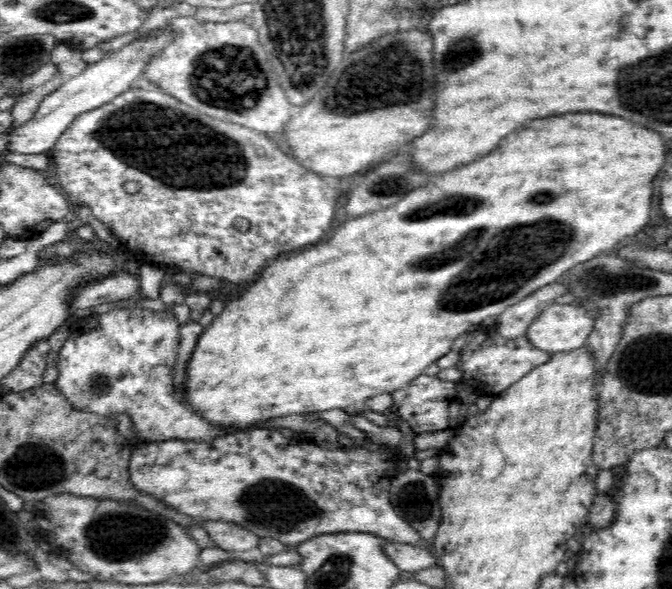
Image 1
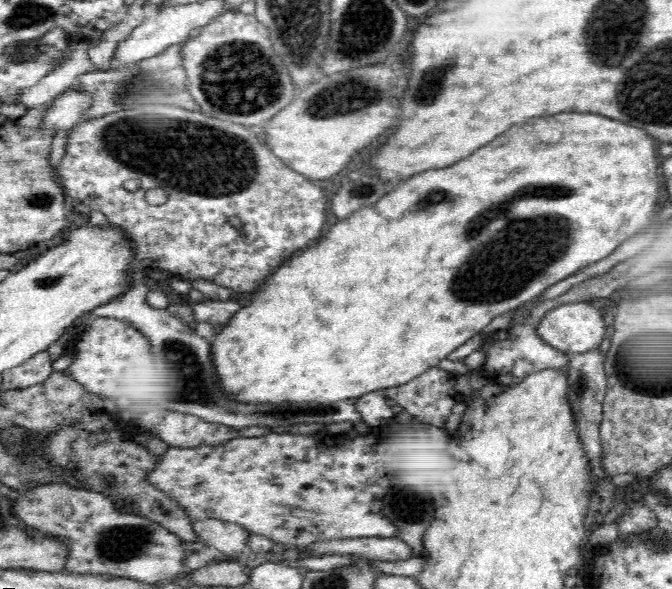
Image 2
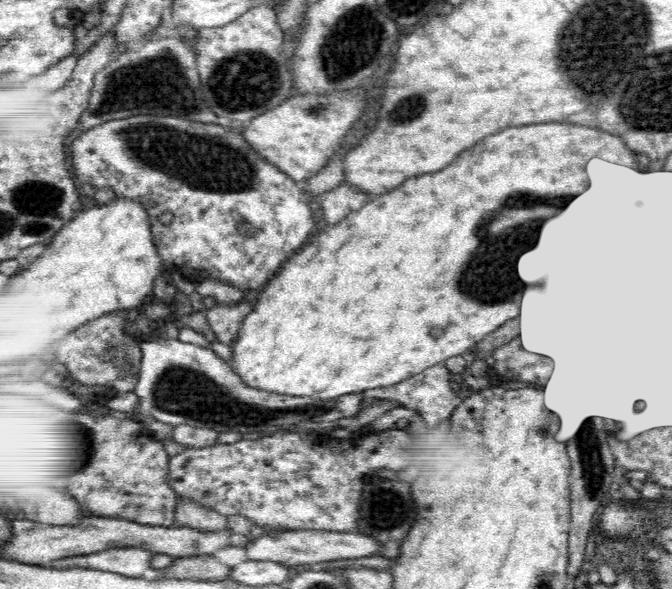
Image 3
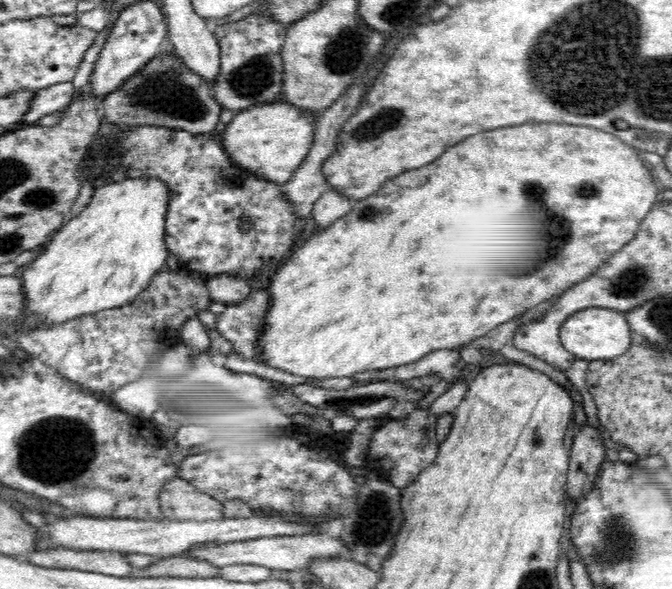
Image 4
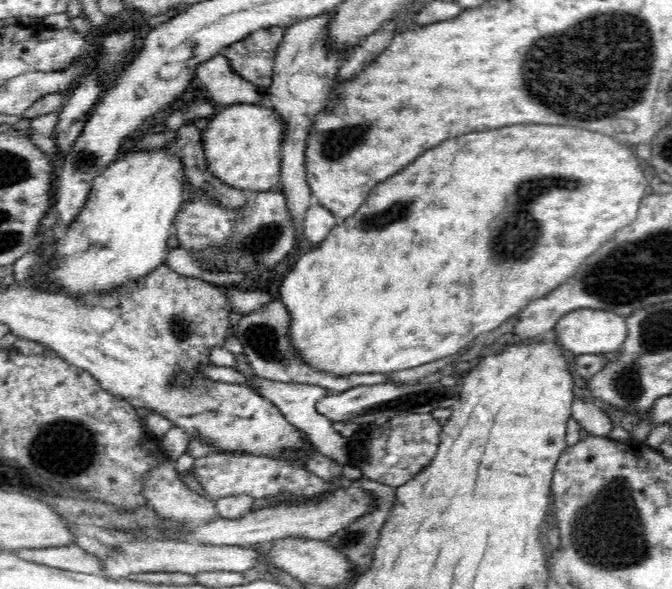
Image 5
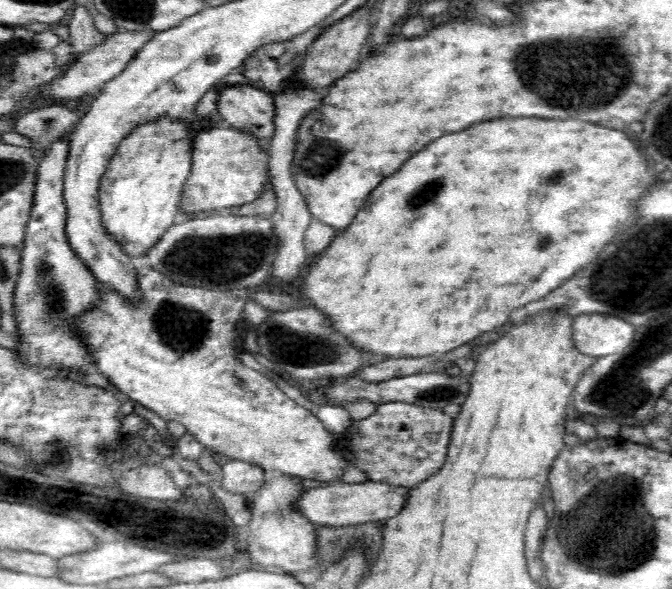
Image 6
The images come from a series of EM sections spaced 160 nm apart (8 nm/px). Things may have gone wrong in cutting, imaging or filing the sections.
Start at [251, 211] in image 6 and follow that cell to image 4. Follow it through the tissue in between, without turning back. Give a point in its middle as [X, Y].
[165, 93]

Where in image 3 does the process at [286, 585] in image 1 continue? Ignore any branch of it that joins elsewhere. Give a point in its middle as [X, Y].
[253, 572]

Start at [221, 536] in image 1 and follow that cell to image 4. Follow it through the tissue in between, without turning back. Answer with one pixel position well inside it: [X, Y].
[181, 502]

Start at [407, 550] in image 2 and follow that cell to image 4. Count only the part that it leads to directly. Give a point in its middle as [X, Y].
[295, 552]

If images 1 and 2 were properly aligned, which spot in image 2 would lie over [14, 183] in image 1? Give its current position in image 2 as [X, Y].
[9, 190]

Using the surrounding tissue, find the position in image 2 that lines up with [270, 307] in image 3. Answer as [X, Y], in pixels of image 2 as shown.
[274, 303]

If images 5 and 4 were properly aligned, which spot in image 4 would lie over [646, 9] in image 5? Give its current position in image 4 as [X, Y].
[627, 7]

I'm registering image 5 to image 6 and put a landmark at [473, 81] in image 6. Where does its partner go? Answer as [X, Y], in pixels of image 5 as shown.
[474, 83]

